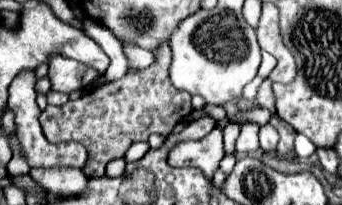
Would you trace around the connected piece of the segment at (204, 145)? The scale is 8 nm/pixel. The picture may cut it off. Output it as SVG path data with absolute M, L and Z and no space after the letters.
M215 126L199 142L179 142L179 144L175 144L175 148L169 150L167 162L175 166L177 164L177 154L179 154L179 162L183 158L185 166L197 166L197 168L201 168L205 172L207 178L211 178L213 172L219 168L221 158L225 156L221 128Z

